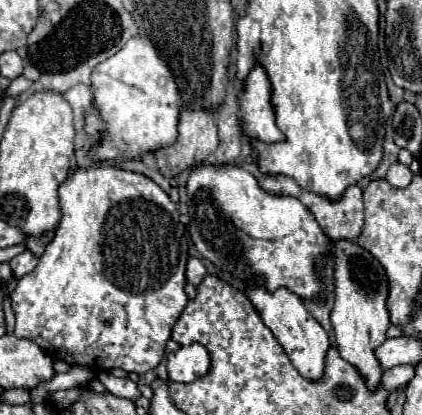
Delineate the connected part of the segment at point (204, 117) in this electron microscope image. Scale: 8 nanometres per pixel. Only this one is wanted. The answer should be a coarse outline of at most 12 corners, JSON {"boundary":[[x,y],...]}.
{"boundary":[[183,110],[179,138],[155,152],[165,178],[201,164],[219,144],[211,110]]}

